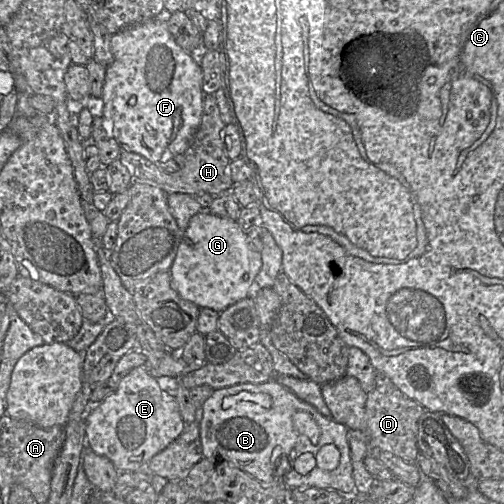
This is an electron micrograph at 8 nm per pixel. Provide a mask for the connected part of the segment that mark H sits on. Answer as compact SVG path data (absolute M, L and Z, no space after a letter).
M205 95L201 123L194 138L185 151L184 166L175 173L166 173L157 163L150 162L144 157L121 149L119 159L130 168L132 182L138 181L158 187L166 193L185 193L189 195L211 194L218 196L231 192L235 185L231 179L230 162L225 149L225 127L214 95Z

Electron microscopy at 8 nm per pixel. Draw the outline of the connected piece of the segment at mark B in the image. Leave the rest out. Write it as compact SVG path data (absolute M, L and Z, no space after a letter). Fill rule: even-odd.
M275 378L264 383L244 383L214 389L200 408L199 428L204 458L227 462L261 482L281 481L289 489L318 487L345 493L356 491L348 428L323 416ZM283 459L287 459L289 468L278 477L277 466L282 464Z

